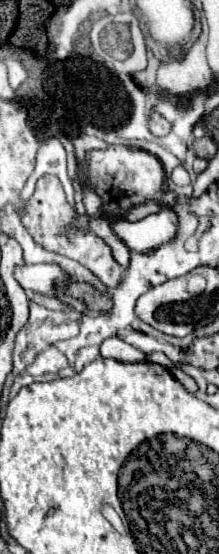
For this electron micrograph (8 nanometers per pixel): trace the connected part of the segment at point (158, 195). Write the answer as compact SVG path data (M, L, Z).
M107 147L105 151L91 151L85 159L85 165L79 165L79 179L85 181L95 193L103 199L103 211L113 217L121 217L131 209L131 205L143 201L159 201L175 205L175 195L161 191L163 187L163 165L151 153L129 147Z

